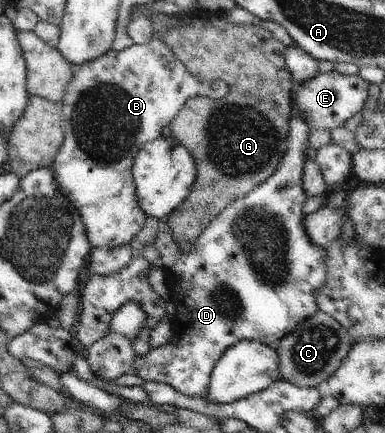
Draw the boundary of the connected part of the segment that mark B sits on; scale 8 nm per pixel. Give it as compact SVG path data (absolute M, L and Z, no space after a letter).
M153 36L149 43L108 51L91 63L83 63L78 70L75 68L61 101L65 137L51 169L59 191L80 214L92 249L130 245L147 221L148 216L136 196L132 172L135 156L141 148L161 136L163 127L175 119L187 99L200 95L218 100L228 92L229 86L222 80L198 81L169 47Z

